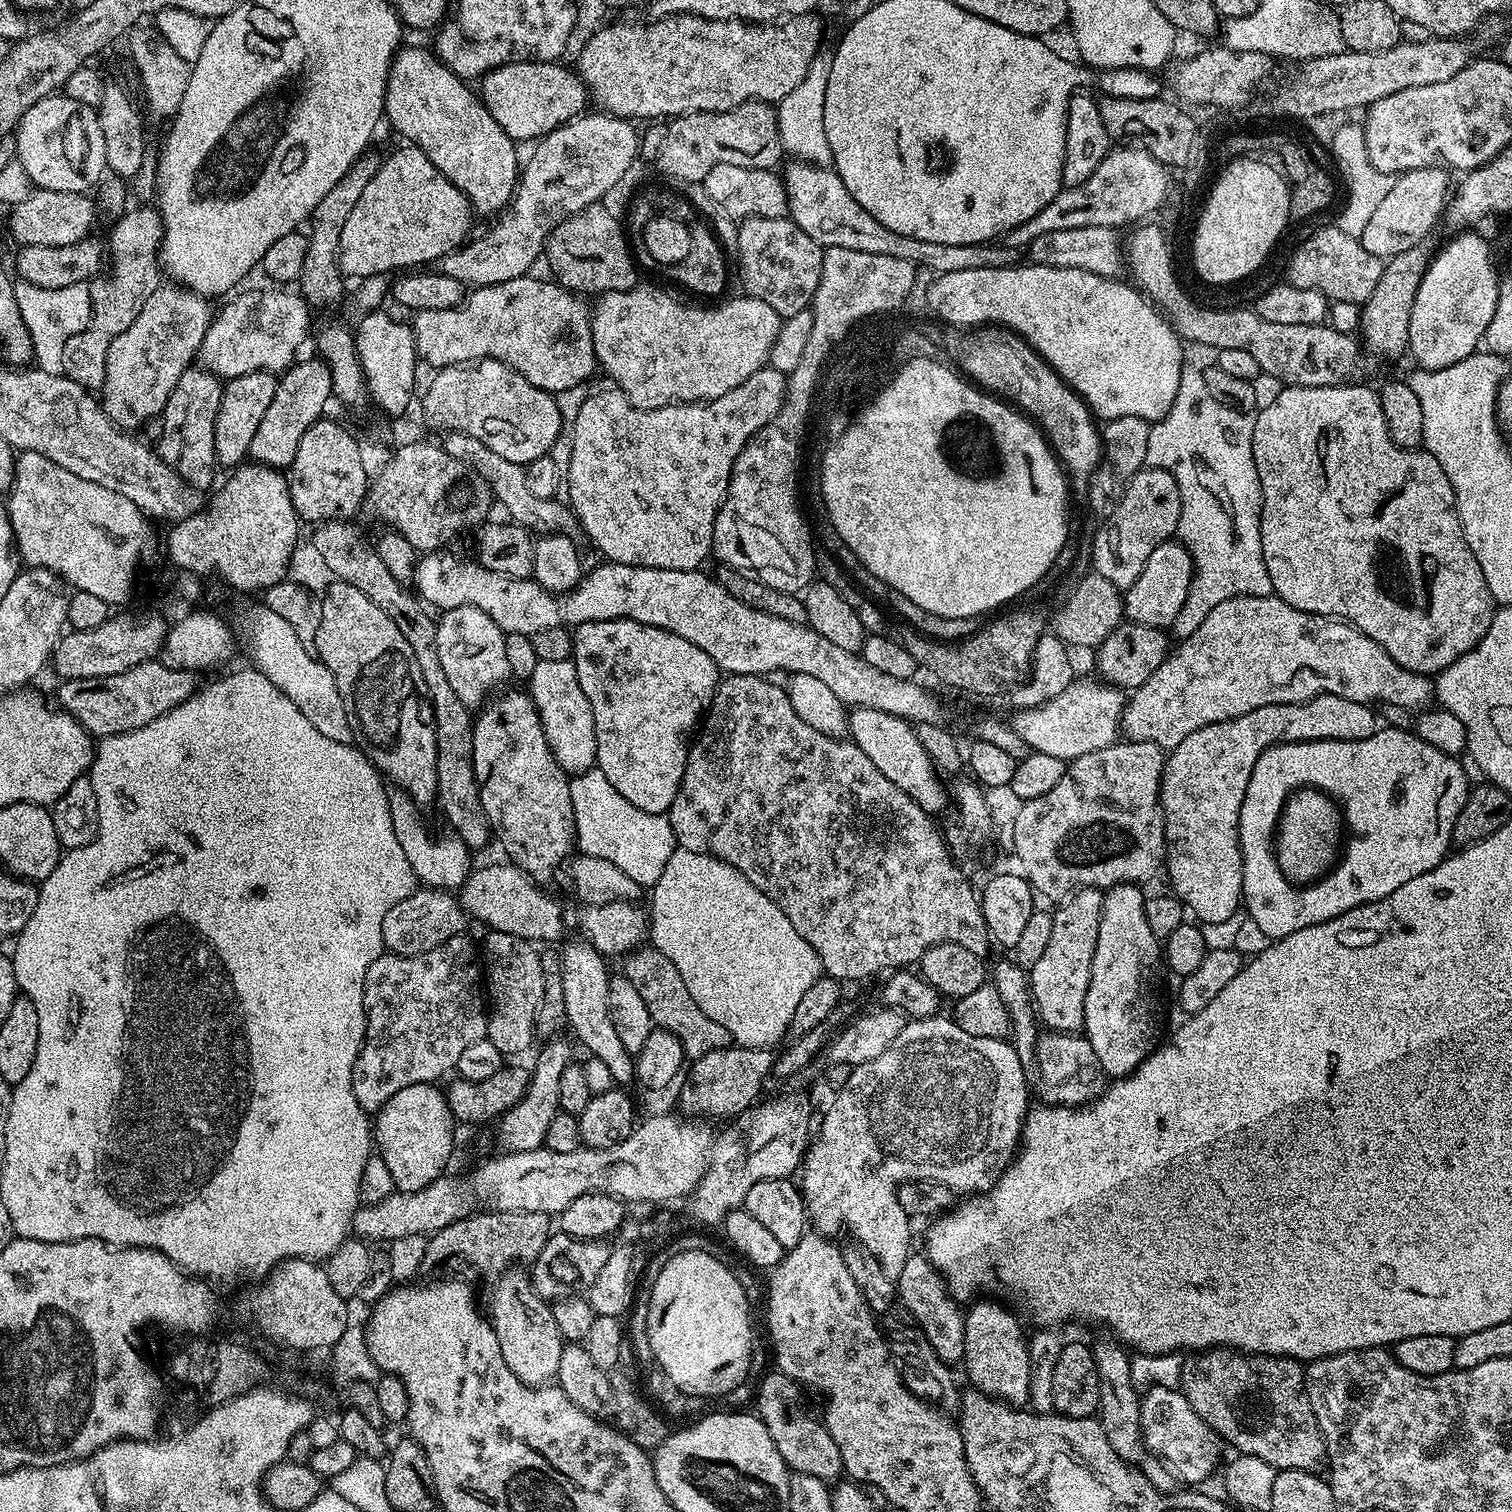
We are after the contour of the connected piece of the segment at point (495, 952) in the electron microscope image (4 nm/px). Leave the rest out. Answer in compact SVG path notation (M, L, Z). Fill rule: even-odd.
M485 931L482 964L486 969L486 996L490 1001L487 1039L506 1058L524 1052L537 1039L536 1015L542 1002L542 962L537 945L514 934Z

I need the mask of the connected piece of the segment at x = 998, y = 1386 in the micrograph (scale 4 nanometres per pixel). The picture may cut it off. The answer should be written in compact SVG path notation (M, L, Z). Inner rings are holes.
M984 1300L981 1304L973 1303L972 1309L967 1309L964 1318L964 1359L962 1369L968 1375L971 1386L977 1392L985 1392L996 1400L1002 1400L1013 1406L1024 1406L1029 1403L1030 1394L1030 1354L1028 1353L1028 1342L1026 1332L1020 1329L1016 1316L1007 1312L1000 1304L992 1300Z

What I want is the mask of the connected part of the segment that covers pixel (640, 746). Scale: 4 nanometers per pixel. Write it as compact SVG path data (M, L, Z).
M599 620L575 625L574 630L580 633L580 644L573 640L572 660L578 670L578 682L582 686L582 694L586 694L586 698L590 702L590 710L594 710L594 726L598 738L595 767L600 768L602 774L606 774L606 782L610 782L610 786L614 786L614 790L618 790L618 794L622 794L622 798L626 798L626 802L638 806L638 810L650 814L667 813L668 807L674 802L680 789L682 774L688 761L690 741L693 739L708 705L716 696L716 686L722 679L720 669L716 667L710 654L706 654L706 650L698 650L698 646L694 646L694 642L686 642L686 638L682 638L678 634L655 628L649 624L639 624L633 620Z

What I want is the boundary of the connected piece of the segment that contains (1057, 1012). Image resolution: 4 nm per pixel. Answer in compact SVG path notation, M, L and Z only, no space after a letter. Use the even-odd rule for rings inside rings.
M1080 888L1060 906L1052 912L1054 927L1050 943L1042 958L1038 958L1030 969L1030 983L1039 1023L1053 1032L1076 1034L1084 1027L1084 1003L1090 986L1100 919L1104 913L1104 892L1098 888Z

